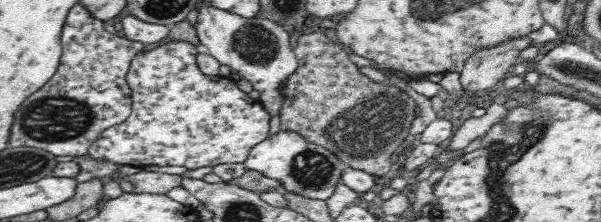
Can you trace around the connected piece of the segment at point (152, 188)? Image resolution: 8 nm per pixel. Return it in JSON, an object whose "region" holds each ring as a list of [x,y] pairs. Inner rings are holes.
{"region":[[[139,169],[127,172],[126,177],[114,175],[114,179],[118,179],[124,192],[166,194],[170,189],[180,186],[183,178],[180,175]]]}

